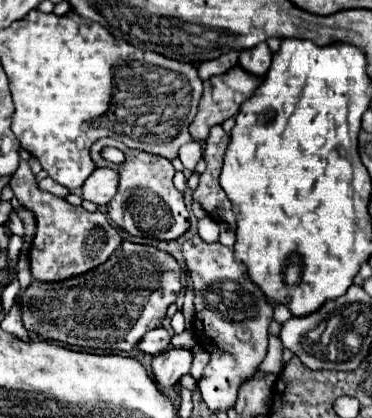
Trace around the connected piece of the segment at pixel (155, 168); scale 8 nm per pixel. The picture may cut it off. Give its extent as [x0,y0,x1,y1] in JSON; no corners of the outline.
[92,138,190,240]

